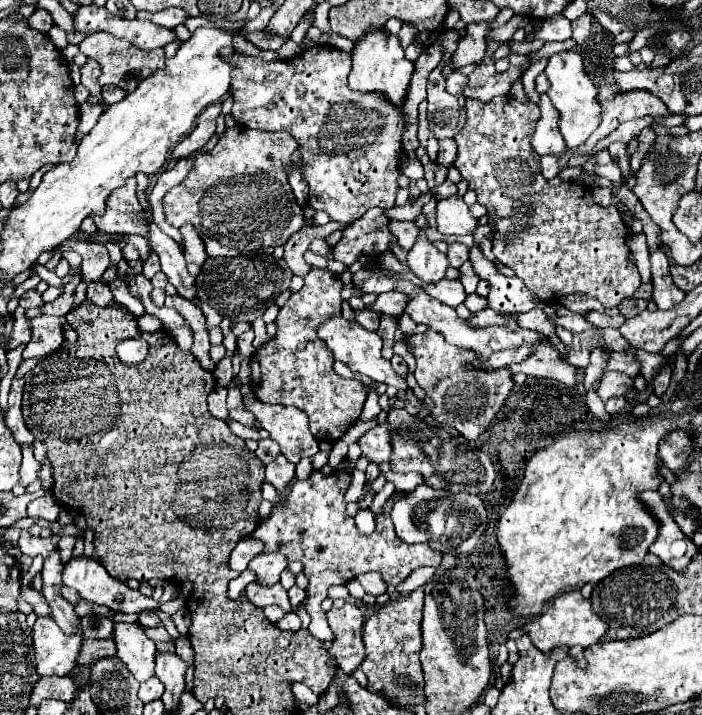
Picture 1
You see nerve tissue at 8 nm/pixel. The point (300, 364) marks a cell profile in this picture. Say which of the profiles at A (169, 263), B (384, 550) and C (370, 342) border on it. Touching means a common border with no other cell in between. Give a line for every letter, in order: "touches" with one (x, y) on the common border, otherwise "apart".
A: apart
B: apart
C: touches (323, 339)

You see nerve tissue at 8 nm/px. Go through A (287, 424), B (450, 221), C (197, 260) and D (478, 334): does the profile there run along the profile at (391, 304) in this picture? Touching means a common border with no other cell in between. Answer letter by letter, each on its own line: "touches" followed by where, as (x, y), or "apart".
A: apart
B: apart
C: apart
D: touches (408, 295)

